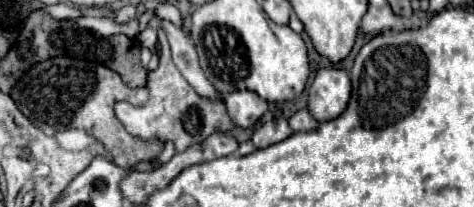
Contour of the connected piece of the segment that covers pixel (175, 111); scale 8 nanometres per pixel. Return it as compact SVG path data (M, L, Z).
M159 28L159 68L149 74L147 88L149 88L149 100L143 106L131 106L125 102L115 104L115 114L125 126L129 134L135 134L139 138L163 138L165 142L171 140L175 144L175 152L187 150L195 142L203 142L213 132L227 132L233 128L233 122L225 110L223 102L211 102L207 98L201 98L189 82L179 74L175 64L171 62L169 44L165 38L165 32Z

